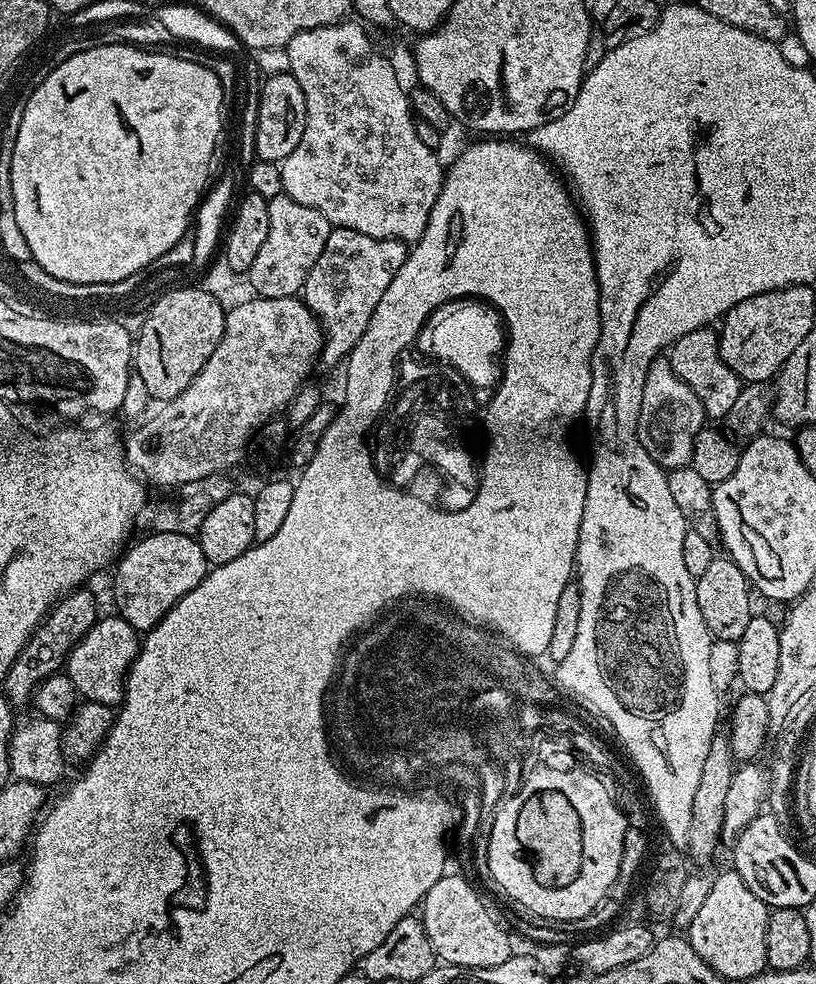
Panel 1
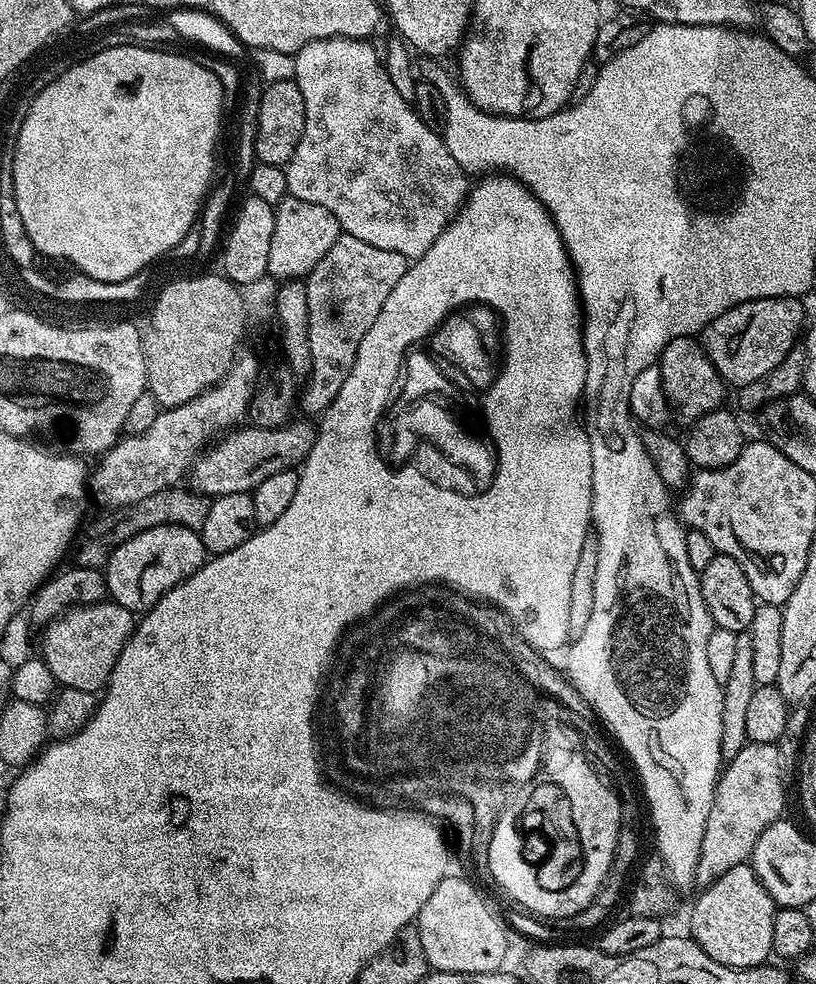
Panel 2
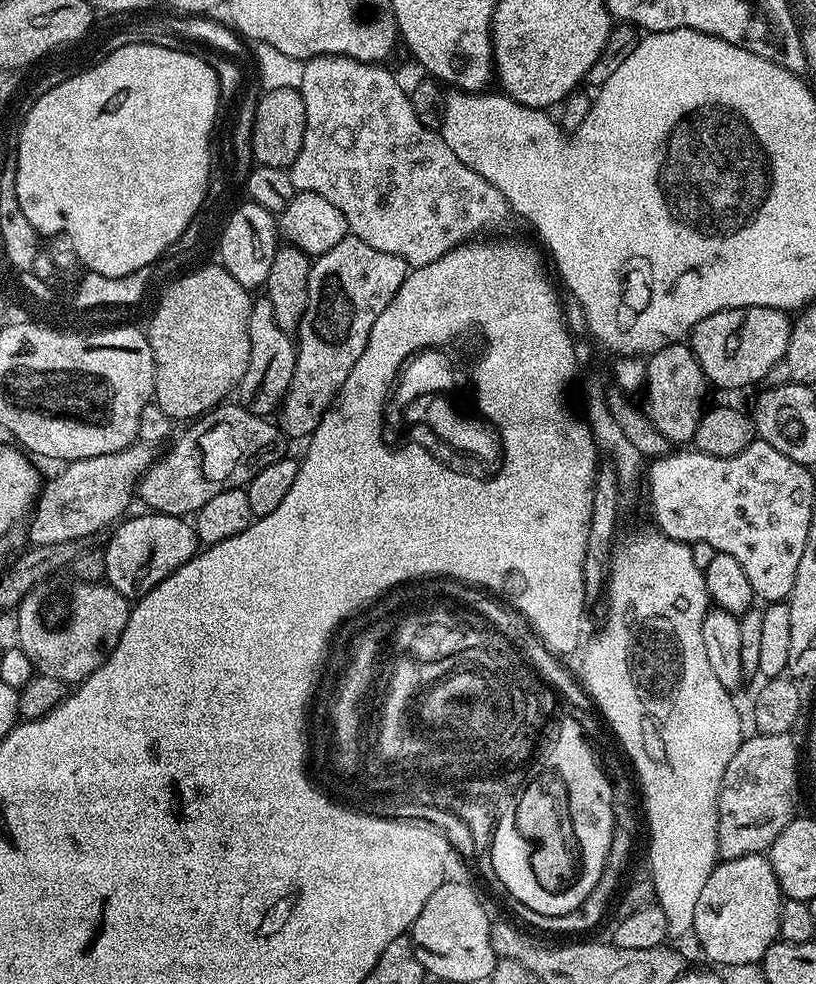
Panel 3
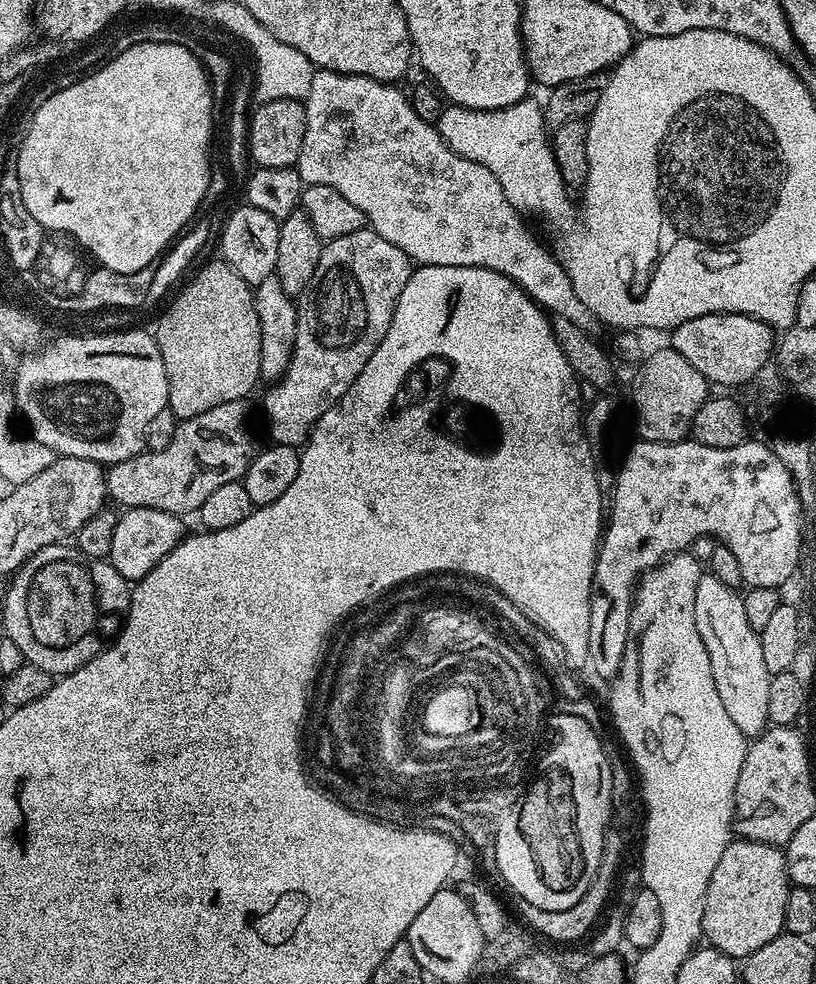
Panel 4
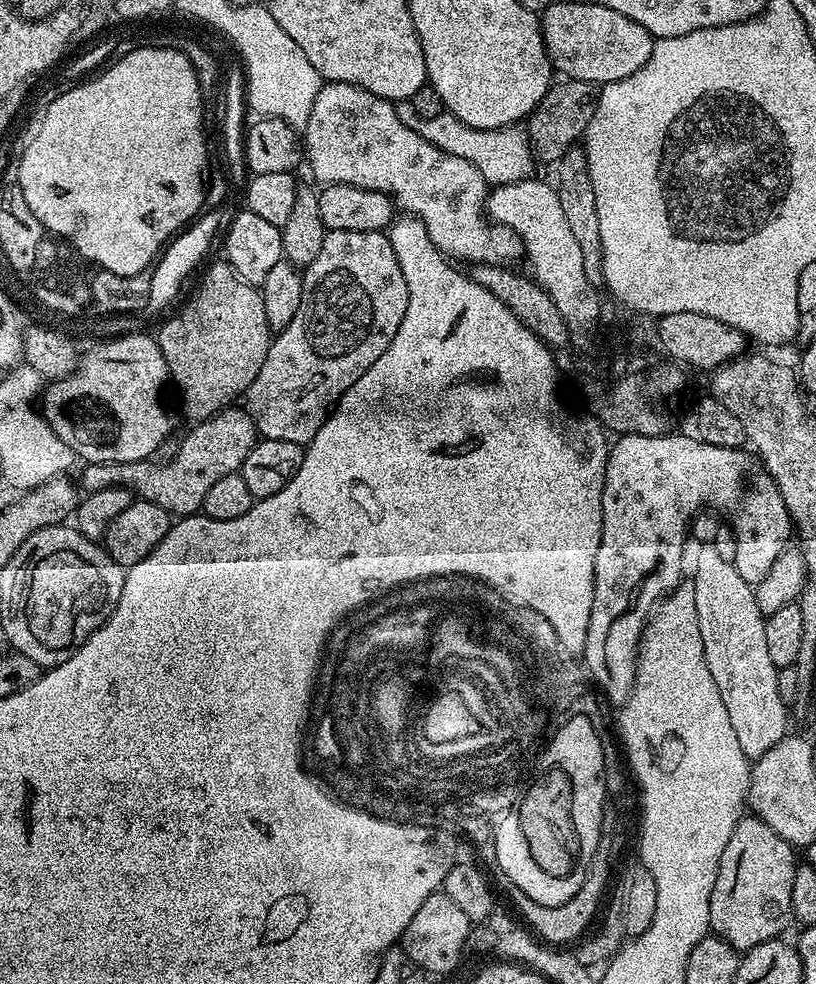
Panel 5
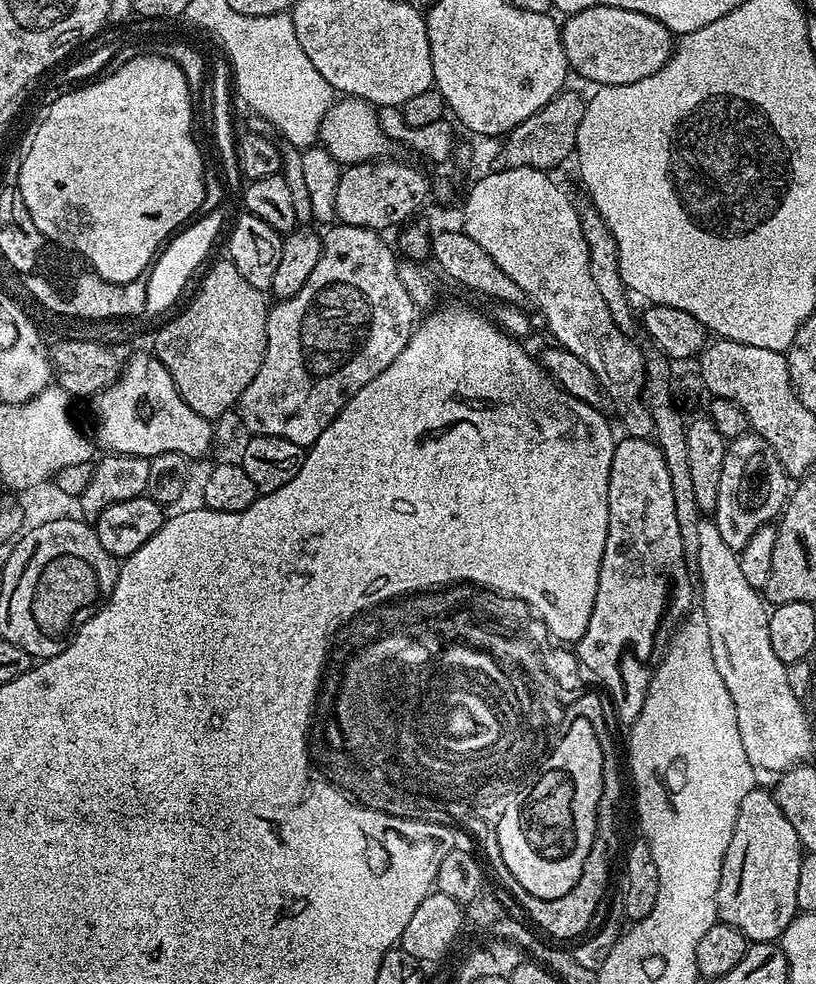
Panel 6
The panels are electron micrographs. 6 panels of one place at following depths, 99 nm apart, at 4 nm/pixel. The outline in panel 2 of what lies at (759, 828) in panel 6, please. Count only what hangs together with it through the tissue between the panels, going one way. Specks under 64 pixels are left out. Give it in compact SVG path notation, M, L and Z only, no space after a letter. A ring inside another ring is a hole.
M745 862L726 870L708 888L699 893L692 908L692 939L722 966L745 968L765 963L772 956L772 935L777 905L772 903L770 894L762 886L751 863Z

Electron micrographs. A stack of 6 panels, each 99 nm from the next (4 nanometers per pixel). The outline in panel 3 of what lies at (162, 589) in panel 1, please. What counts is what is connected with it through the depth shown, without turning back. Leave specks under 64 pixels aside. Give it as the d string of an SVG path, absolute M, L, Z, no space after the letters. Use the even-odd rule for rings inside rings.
M153 511L144 515L148 516L129 515L121 519L115 525L116 533L109 538L108 545L102 548L103 579L111 588L118 590L118 594L129 598L139 598L154 590L158 582L174 574L178 566L192 559L198 551L195 527L187 519Z

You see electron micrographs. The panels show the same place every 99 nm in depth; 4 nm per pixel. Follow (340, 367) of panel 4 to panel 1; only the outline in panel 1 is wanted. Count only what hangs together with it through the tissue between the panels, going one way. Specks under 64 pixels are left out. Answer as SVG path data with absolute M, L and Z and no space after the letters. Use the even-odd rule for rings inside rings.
M333 227L302 289L304 305L316 315L324 330L322 364L340 366L347 361L362 334L366 334L366 326L370 326L382 294L394 282L394 274L406 262L409 251L409 245L403 240L379 240L353 228Z

